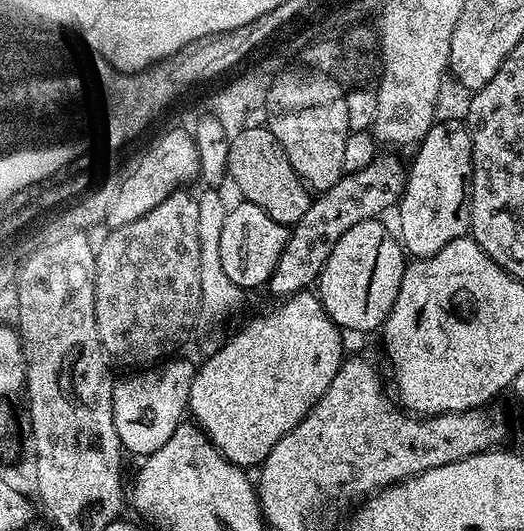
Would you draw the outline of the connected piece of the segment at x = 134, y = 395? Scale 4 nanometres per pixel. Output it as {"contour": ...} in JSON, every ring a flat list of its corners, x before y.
{"contour":[[176,358,147,368,144,375,134,375,115,382,113,425,116,427,118,442,127,454,150,456,172,437,176,427,183,422,189,408,196,367,194,363]]}

